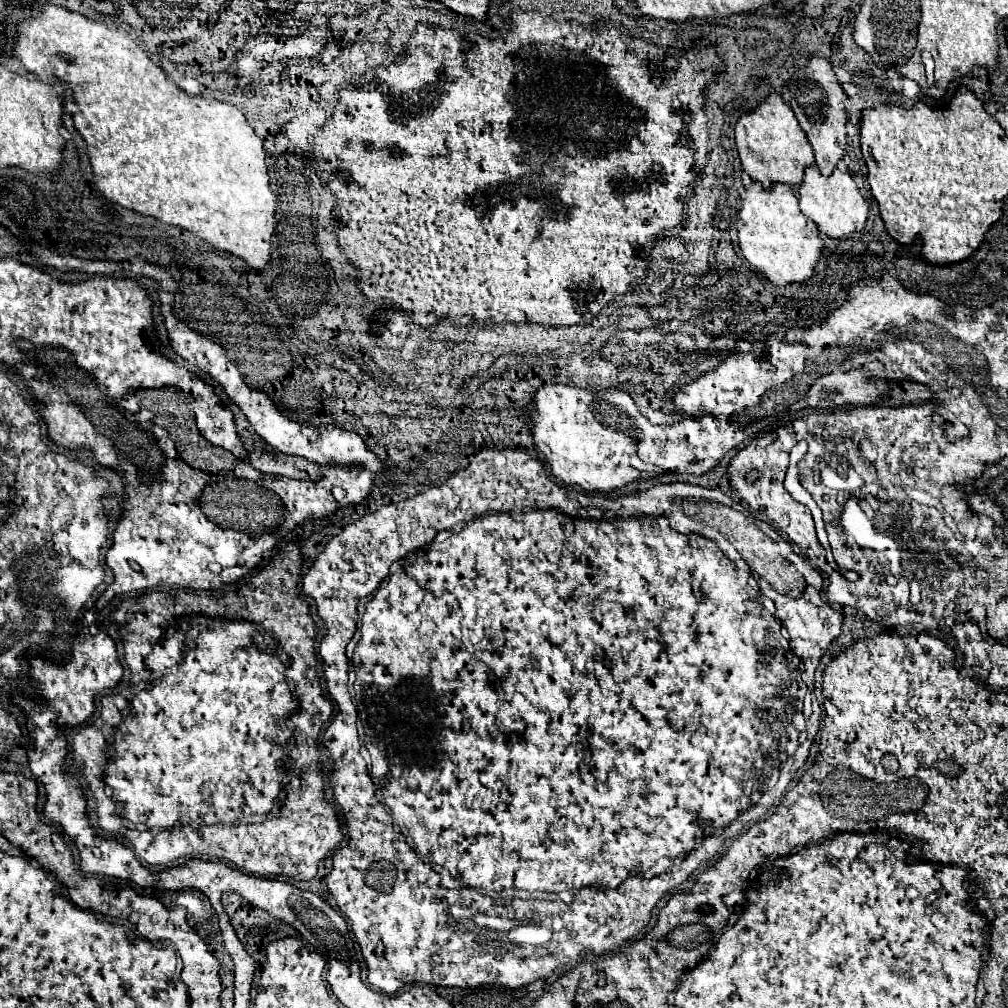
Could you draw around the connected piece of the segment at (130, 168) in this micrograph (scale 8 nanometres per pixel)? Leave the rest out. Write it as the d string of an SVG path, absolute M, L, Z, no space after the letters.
M47 4L43 8L43 16L37 20L27 20L19 26L19 38L15 44L15 56L23 62L23 66L37 74L41 80L45 82L53 82L59 80L65 88L69 88L75 96L75 102L79 106L81 112L77 112L73 116L75 120L75 128L79 130L79 134L83 136L83 140L87 142L87 150L89 150L89 158L91 158L91 166L95 172L95 184L97 188L115 204L129 208L133 212L139 212L143 216L153 216L165 224L171 226L179 226L183 230L189 230L191 234L199 236L201 240L209 242L213 248L227 252L235 258L247 258L247 266L251 266L253 270L263 270L265 264L271 260L271 238L277 230L277 210L279 210L279 198L277 194L271 190L271 182L269 182L269 174L267 174L267 164L265 164L265 150L263 150L263 142L261 138L255 134L255 130L249 126L247 118L243 116L241 110L237 110L233 104L225 104L213 98L203 98L203 96L189 96L183 90L179 90L167 76L165 72L125 34L119 30L109 30L103 24L91 22L81 14L69 12L61 6L55 4Z

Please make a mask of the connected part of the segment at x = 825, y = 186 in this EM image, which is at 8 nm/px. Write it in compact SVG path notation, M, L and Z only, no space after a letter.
M809 166L803 176L803 184L799 186L799 206L801 212L811 218L819 232L827 238L849 238L855 232L861 232L867 222L867 200L861 196L855 180L849 172L835 170L831 176L823 176L817 166Z

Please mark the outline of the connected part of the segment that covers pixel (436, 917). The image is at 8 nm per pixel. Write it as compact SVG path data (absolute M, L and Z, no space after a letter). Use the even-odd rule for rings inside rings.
M485 448L485 450L479 450L477 454L473 454L473 458L469 460L469 464L467 464L463 470L455 472L447 482L443 482L443 484L439 484L439 486L429 486L429 488L425 488L425 490L419 490L415 496L404 496L404 499L401 500L400 498L398 499L397 496L396 504L390 503L388 504L389 506L385 504L383 508L374 510L375 512L372 511L370 512L371 514L365 514L365 518L361 518L361 520L357 518L355 521L361 522L361 526L363 526L363 530L365 530L365 540L357 542L357 526L359 526L357 522L347 524L347 528L345 528L341 534L337 534L337 536L325 546L325 550L315 558L315 564L311 566L311 570L307 572L307 576L303 578L303 594L305 594L305 596L311 596L311 598L315 600L317 612L319 612L319 616L325 620L325 626L327 626L327 634L325 634L325 638L323 638L323 642L321 642L319 654L321 654L321 658L323 658L323 672L325 672L325 678L327 678L327 690L329 690L329 694L331 694L335 706L337 706L337 714L335 714L333 722L329 724L329 728L325 730L323 744L325 744L325 748L331 752L333 762L335 762L335 770L333 770L333 774L331 774L331 784L333 784L335 800L337 800L337 804L343 808L345 822L347 822L347 828L349 828L349 838L351 838L351 840L347 842L345 848L335 850L335 854L333 854L333 870L331 870L331 874L325 878L325 882L327 882L329 892L333 894L333 898L335 898L335 902L337 902L341 914L349 918L351 930L353 930L353 934L357 936L357 942L359 942L359 946L361 946L361 954L363 954L365 964L367 964L367 972L369 972L367 978L369 978L369 984L373 984L375 988L379 988L379 990L383 990L383 992L387 992L387 994L393 994L393 992L401 990L401 988L407 986L407 984L429 984L429 986L433 984L433 986L449 986L449 988L453 988L453 986L481 986L481 984L501 984L501 986L507 986L507 988L519 988L519 986L530 984L528 986L532 987L532 990L530 990L529 994L531 994L531 996L529 996L529 998L533 999L538 997L536 993L537 990L533 990L533 986L535 988L533 984L538 983L538 989L543 988L539 987L540 981L535 982L535 980L539 980L539 978L549 978L551 974L555 974L555 970L561 970L561 968L565 968L567 972L585 958L597 958L600 957L601 954L613 954L613 950L615 950L615 952L621 950L623 944L625 944L627 940L629 941L626 944L633 944L633 942L641 938L641 935L647 934L645 926L649 924L649 920L654 918L654 922L657 924L657 915L655 917L653 914L658 914L659 910L661 910L669 899L675 895L675 892L683 890L689 882L691 888L691 886L695 884L695 876L697 876L697 874L703 874L709 868L716 864L719 866L719 864L723 864L723 862L729 862L731 866L735 866L735 864L733 864L735 858L741 858L741 856L743 856L743 862L745 862L745 860L747 860L747 836L743 836L743 834L745 834L755 822L761 822L761 820L769 818L769 816L775 812L777 804L781 804L783 796L787 794L787 786L791 786L791 778L797 776L799 770L803 768L803 766L793 766L793 764L799 764L799 760L793 758L793 756L797 754L797 750L801 748L799 736L801 736L801 730L805 730L805 722L808 721L807 727L819 724L819 712L821 712L814 693L814 674L821 662L821 656L827 652L827 648L831 646L831 642L841 634L841 622L843 622L843 614L841 614L841 612L833 614L833 608L831 608L831 606L823 606L823 598L821 598L823 578L821 578L821 574L819 574L803 556L799 556L797 552L793 552L791 544L789 544L779 532L775 532L767 522L751 518L749 512L747 512L741 504L733 502L733 500L731 500L729 496L725 496L721 490L707 490L707 488L701 488L701 486L691 486L691 484L687 484L687 514L685 514L687 518L681 518L681 516L673 516L673 514L671 514L671 518L668 518L669 520L663 518L663 516L657 516L657 518L651 518L651 516L645 516L645 518L631 518L631 516L637 516L637 512L633 512L633 502L637 502L637 494L625 496L625 498L617 498L617 500L621 500L621 502L629 500L629 502L625 502L627 506L631 506L631 510L627 510L627 516L621 516L621 518L617 518L617 520L585 520L585 518L605 518L605 506L599 504L599 496L591 496L591 498L589 498L587 494L581 494L581 492L577 492L577 490L559 486L551 476L547 476L545 466L543 466L537 458L533 458L529 452L511 450L511 448L507 448L507 450L491 450L491 448ZM455 520L457 520L457 522L467 522L465 528L459 530L459 532L451 530ZM741 556L743 556L743 560L749 564L751 572L755 572L752 576L760 586L760 594L759 592L755 592L753 588L749 588L749 584L747 584L751 572L749 572L749 570L743 570L743 568L737 568L737 566L731 562L740 560L742 558ZM401 558L403 558L401 568L399 568L397 572L390 574L389 568L391 564L394 561L401 560ZM369 594L373 594L373 600L367 602L367 610L365 610L365 614L363 614L361 638L359 638L359 642L357 642L355 656L353 656L355 672L357 672L357 682L355 682L354 691L349 685L347 686L349 660L347 660L345 648L347 648L347 644L351 642L351 638L353 638L353 634L355 634L355 630L357 630L357 604L359 604L359 596L369 596ZM763 596L775 600L775 604L777 604L777 616L781 618L783 626L787 628L787 632L789 632L789 636L791 636L789 642L787 642L787 640L783 638L783 634L781 634L781 622L777 622L777 618L763 606ZM789 646L791 646L791 650L795 648L793 652L795 652L795 656L800 660L799 667L802 678L806 684L803 684L803 682L799 680L797 662L795 662L793 656L789 656L789 652L791 652ZM807 686L807 694L804 700L801 700ZM781 690L791 690L791 698L785 698L785 694L781 694ZM357 710L359 710L359 718L361 718L361 722L363 722L363 726L365 726L365 744L367 744L367 750L369 750L371 760L373 760L373 762L371 762L371 774L369 774L367 764L365 764L363 756L361 756L361 752L359 752L359 750L361 750L361 740L359 740L359 734L357 734ZM609 834L613 834L613 836L611 836L613 840L611 840L611 842L605 842L605 838L609 838ZM458 879L461 880L465 886L483 888L483 890L487 890L487 892L491 893L481 894L481 892L475 892L475 890L471 890L469 887L463 888L465 886ZM589 886L601 886L601 888L613 888L613 890L587 890ZM533 890L545 890L545 892L533 892ZM379 942L383 942L383 952L381 952L381 954L375 952L375 948L377 948Z

